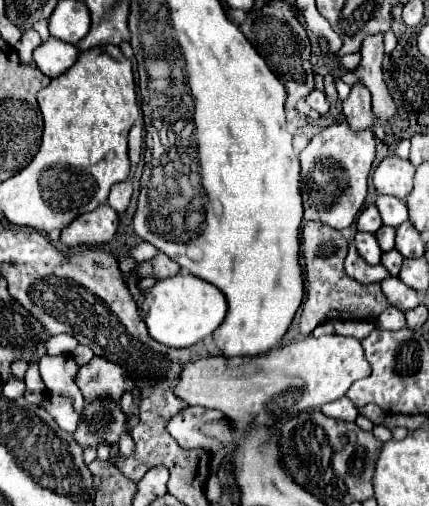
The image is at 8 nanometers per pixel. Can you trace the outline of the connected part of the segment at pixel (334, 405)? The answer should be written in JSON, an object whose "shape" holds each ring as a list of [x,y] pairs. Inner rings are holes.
{"shape":[[[343,396],[343,398],[339,398],[339,400],[331,402],[331,404],[325,404],[321,410],[327,416],[339,418],[339,420],[349,420],[349,422],[353,422],[357,418],[357,414],[359,414],[357,408],[353,406],[353,402],[347,396]]]}

